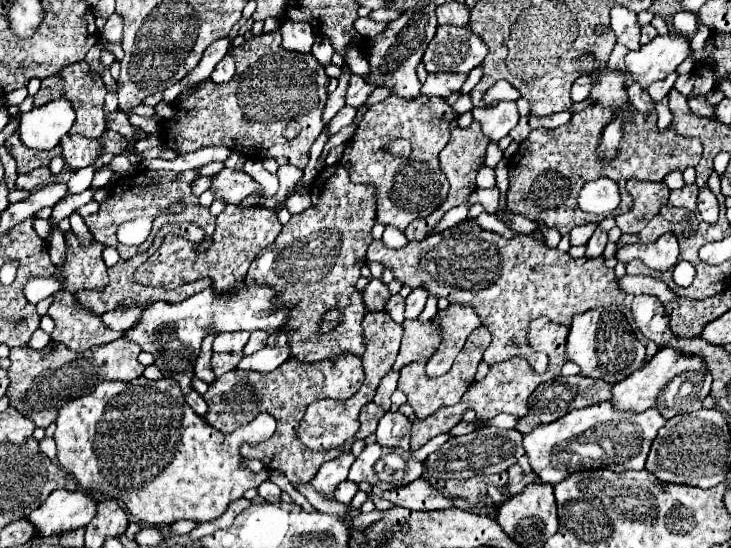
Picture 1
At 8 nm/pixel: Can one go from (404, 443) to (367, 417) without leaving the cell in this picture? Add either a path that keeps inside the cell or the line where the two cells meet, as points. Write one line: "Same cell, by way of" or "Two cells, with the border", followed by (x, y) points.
Two cells, with the border (375, 433), (376, 429), (378, 428), (379, 420), (387, 412)

